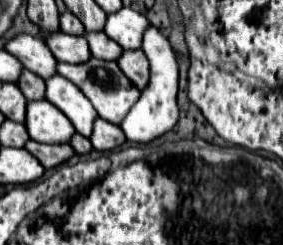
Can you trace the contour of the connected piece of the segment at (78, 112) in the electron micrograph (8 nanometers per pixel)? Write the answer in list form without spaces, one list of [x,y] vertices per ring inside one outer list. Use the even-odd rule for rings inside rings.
[[[55,74],[47,80],[47,100],[55,104],[75,126],[75,130],[83,136],[91,136],[93,120],[97,120],[97,112],[93,104],[71,84],[67,78]]]

